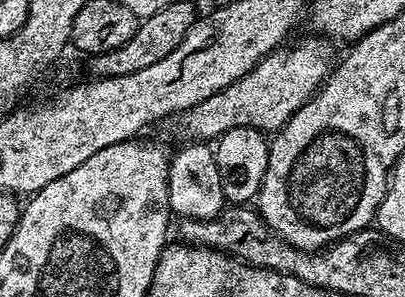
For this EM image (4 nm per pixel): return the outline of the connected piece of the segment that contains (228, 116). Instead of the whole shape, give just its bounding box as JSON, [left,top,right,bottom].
[185,37,335,141]

